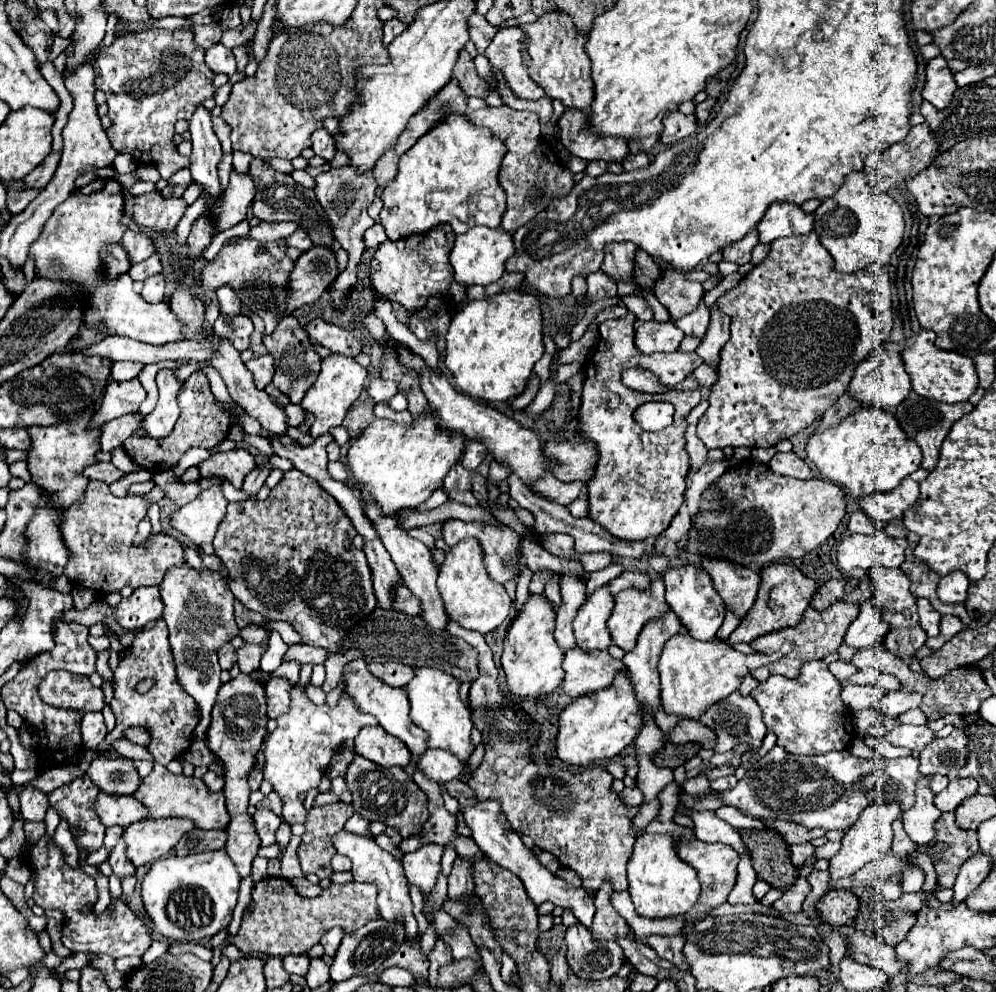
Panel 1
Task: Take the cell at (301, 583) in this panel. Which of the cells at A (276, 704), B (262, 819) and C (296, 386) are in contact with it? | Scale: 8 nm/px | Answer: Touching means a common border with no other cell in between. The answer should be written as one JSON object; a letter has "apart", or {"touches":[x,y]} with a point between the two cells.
{"A":"apart","B":"apart","C":"apart"}

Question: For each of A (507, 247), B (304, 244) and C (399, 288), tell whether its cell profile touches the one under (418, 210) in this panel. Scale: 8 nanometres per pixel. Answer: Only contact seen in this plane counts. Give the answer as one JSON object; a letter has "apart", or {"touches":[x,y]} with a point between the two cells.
{"A":{"touches":[478,225]},"B":"apart","C":{"touches":[412,235]}}

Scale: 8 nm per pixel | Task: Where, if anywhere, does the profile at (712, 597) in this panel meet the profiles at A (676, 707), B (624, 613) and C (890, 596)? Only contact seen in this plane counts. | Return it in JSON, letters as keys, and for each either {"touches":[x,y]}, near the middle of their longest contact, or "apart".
{"A":{"touches":[697,639]},"B":{"touches":[664,594]},"C":"apart"}

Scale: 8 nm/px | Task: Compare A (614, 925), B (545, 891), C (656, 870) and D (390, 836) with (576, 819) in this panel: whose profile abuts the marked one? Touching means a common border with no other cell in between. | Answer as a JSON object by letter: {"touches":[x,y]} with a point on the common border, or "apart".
{"A":{"touches":[604,882]},"B":{"touches":[493,799]},"C":{"touches":[627,862]},"D":"apart"}

